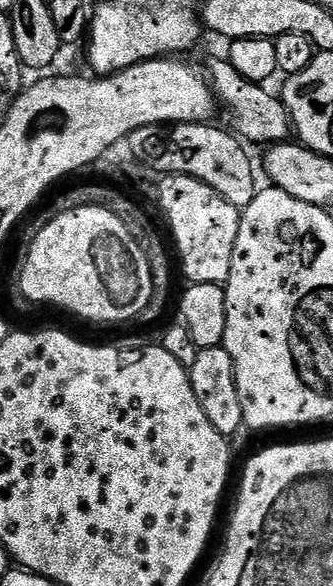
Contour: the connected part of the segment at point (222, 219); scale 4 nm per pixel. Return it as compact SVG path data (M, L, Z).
M168 174L160 184L160 208L168 215L176 248L180 251L178 268L184 271L189 285L225 285L230 278L230 262L238 242L241 209L230 206L226 198L193 176Z

